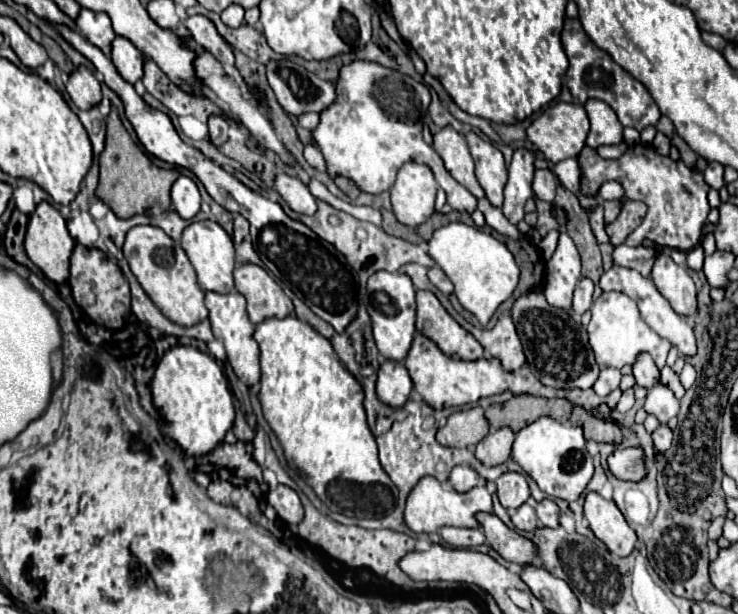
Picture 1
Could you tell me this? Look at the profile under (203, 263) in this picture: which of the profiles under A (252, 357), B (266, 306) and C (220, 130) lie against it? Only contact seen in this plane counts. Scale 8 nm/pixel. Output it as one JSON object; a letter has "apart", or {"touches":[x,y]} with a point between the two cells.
{"A":{"touches":[220,293]},"B":{"touches":[233,278]},"C":"apart"}

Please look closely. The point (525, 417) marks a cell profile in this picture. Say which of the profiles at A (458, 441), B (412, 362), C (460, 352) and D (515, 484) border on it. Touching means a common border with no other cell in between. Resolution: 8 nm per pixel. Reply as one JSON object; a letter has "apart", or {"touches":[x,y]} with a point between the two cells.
{"A":{"touches":[486,419]},"B":{"touches":[530,395]},"C":"apart","D":"apart"}

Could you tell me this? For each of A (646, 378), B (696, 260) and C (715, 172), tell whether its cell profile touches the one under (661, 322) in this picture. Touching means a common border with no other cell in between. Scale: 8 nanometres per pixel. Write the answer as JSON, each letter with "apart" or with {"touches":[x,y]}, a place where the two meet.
{"A":"apart","B":"apart","C":"apart"}

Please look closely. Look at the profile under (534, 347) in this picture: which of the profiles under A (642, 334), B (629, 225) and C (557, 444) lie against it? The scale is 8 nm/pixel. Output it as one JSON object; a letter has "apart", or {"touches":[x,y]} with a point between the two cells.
{"A":{"touches":[591,349]},"B":"apart","C":"apart"}

